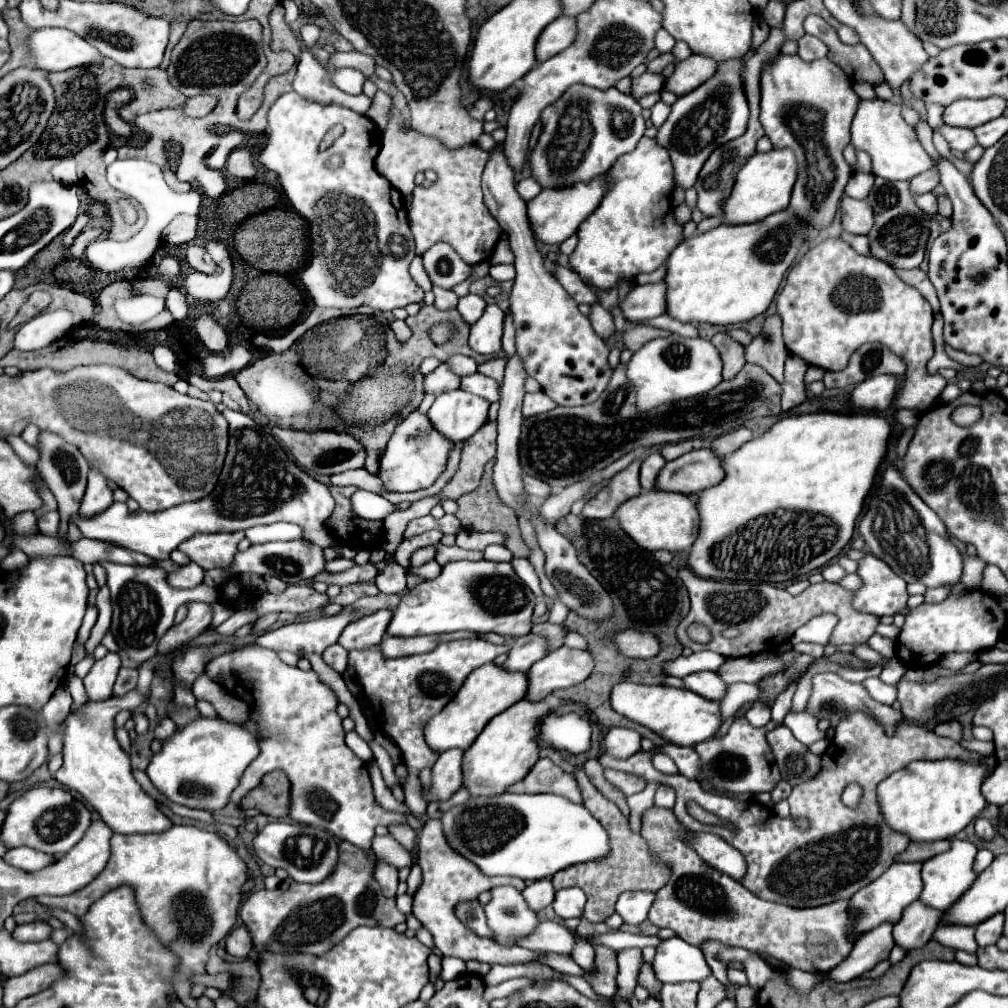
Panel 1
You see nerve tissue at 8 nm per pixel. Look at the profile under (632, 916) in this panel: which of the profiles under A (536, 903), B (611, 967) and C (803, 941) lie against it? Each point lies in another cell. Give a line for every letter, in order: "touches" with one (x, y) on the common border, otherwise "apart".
A: apart
B: apart
C: touches (651, 905)

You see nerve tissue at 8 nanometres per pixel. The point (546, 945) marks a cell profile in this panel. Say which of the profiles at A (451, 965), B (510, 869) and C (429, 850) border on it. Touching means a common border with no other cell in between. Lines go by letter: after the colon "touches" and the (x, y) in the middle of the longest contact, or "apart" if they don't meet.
A: apart
B: apart
C: touches (526, 948)

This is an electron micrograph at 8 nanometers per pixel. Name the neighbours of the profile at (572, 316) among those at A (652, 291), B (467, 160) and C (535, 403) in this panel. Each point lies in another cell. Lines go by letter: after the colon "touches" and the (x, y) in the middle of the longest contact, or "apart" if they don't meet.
A: apart
B: touches (483, 198)
C: touches (549, 397)

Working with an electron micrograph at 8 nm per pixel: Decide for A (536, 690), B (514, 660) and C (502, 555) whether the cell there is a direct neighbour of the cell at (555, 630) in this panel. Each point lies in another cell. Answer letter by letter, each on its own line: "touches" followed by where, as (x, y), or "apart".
A: touches (555, 649)
B: touches (545, 639)
C: apart

